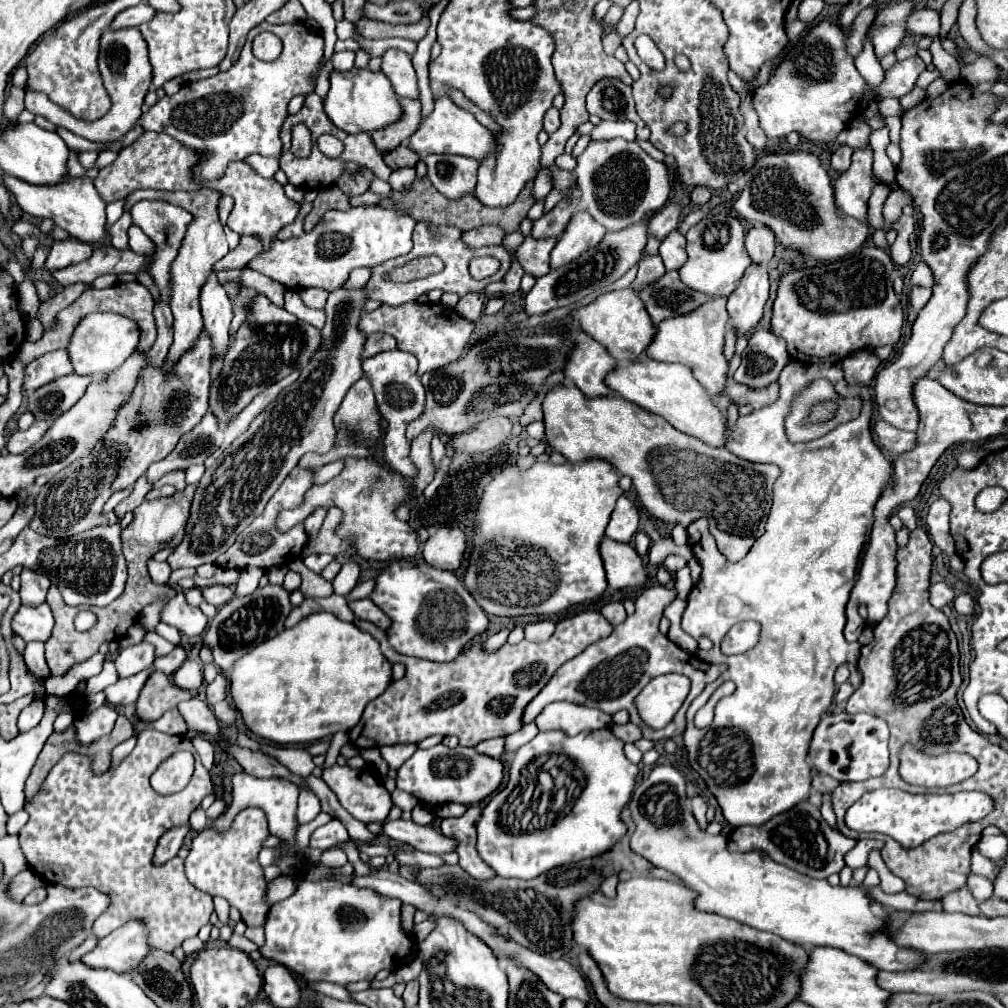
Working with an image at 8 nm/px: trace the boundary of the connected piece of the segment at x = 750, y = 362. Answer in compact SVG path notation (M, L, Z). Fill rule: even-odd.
M754 330L742 352L742 364L734 372L734 380L748 384L750 388L764 388L778 380L778 374L786 364L786 342L770 330Z

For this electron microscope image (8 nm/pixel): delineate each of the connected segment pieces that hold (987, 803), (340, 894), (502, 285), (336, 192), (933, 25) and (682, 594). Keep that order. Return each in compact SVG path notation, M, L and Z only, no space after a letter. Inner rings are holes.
M874 790L850 806L846 812L846 826L856 832L882 832L898 840L902 846L914 848L940 832L952 832L962 824L980 820L993 809L992 798L980 792L908 794L902 790Z
M334 880L298 882L296 892L276 902L266 919L266 944L260 948L262 956L286 966L308 982L334 982L346 986L358 980L374 980L384 968L398 968L414 958L412 938L401 928L402 902L396 898L380 896L370 888L356 888Z
M512 262L512 268L506 272L502 282L492 282L486 286L486 296L498 296L498 294L512 294L520 288L520 280L524 276L524 268L520 268L518 262Z
M328 186L328 188L322 188L318 192L310 214L304 218L304 230L310 232L312 226L316 226L318 220L322 218L322 214L330 208L336 208L336 210L348 210L350 208L348 196L344 196L344 192L340 192L340 188L336 188L336 186Z
M928 8L914 10L906 20L906 30L920 36L936 38L938 28L940 28L940 12L936 10L928 10Z
M686 565L684 568L677 571L674 577L673 588L676 590L677 598L686 600L693 587L689 566Z

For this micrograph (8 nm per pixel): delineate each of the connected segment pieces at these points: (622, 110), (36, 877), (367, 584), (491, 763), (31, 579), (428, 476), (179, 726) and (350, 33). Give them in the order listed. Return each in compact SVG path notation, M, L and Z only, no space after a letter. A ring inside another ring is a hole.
M600 80L586 98L586 110L602 120L632 120L638 128L636 138L648 140L648 126L636 114L632 88L620 80Z
M27 868L12 880L9 893L15 901L22 902L31 890L43 885L45 885L45 882L40 874Z
M374 579L360 582L353 588L346 598L349 601L366 598L369 596L370 592L372 592L375 585L376 583Z
M438 744L430 750L416 750L408 762L404 762L398 768L396 774L396 786L404 792L414 794L422 804L428 806L440 806L448 802L458 802L458 804L478 804L484 798L488 798L502 782L502 772L504 764L496 758L482 756L474 748L448 748L444 744Z
M24 568L20 574L20 600L24 606L38 606L46 600L50 580L34 570Z
M426 428L412 444L412 452L410 452L410 458L412 462L416 462L420 474L418 478L414 480L414 496L418 496L426 484L432 482L434 478L434 462L432 462L432 456L430 456L430 440L432 440L432 428Z
M176 708L164 712L162 718L158 718L156 722L152 722L154 730L166 732L166 734L188 734L188 726L184 724L184 718L180 716L180 712Z
M342 20L342 22L336 24L336 34L338 34L340 40L348 40L348 38L354 40L354 38L358 38L358 32L356 32L354 24L348 22L348 20Z

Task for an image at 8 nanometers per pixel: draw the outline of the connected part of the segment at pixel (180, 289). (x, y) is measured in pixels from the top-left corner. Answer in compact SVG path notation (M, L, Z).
M202 188L202 190L196 191L177 191L167 192L159 190L136 190L132 192L128 198L126 198L126 210L130 210L132 204L136 204L138 200L164 200L166 202L172 202L176 206L188 210L194 220L192 224L188 226L188 232L182 240L182 246L178 250L178 256L176 260L172 262L172 292L170 292L170 308L172 308L172 316L174 316L174 342L168 350L168 356L164 360L164 370L166 372L172 372L176 362L180 360L180 356L184 352L188 352L200 332L202 332L202 314L200 314L200 288L204 284L204 280L208 280L208 276L212 274L212 266L214 262L218 262L220 258L226 256L228 252L228 242L226 242L226 236L224 236L224 230L222 230L222 224L218 220L218 198L220 194L208 190L208 188Z

